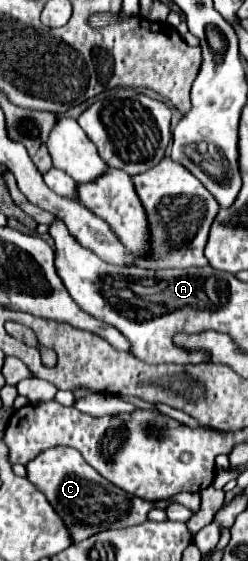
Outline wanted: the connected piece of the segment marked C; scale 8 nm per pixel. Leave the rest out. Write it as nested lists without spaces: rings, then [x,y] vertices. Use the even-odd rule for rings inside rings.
[[[51,447],[41,451],[35,459],[31,459],[27,465],[27,479],[45,493],[47,501],[55,509],[55,513],[63,519],[71,543],[79,543],[95,533],[101,533],[103,529],[119,529],[119,527],[131,527],[141,525],[147,521],[147,513],[155,507],[153,503],[129,495],[123,489],[117,489],[107,479],[99,477],[91,465],[87,465],[77,449],[71,447]]]

